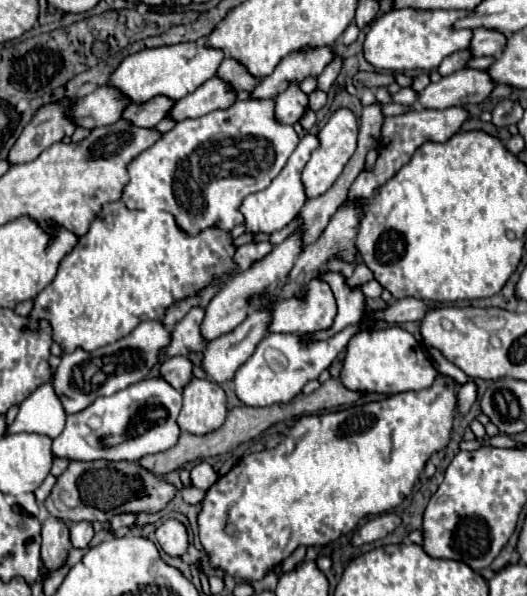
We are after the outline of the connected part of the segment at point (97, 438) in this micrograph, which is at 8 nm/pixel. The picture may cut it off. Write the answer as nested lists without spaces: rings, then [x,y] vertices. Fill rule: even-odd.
[[[159,377],[145,379],[123,391],[117,391],[115,395],[95,399],[79,413],[67,415],[65,429],[57,439],[53,439],[51,451],[55,457],[69,461],[139,461],[145,455],[167,451],[177,443],[181,435],[181,429],[175,421],[179,411],[181,391],[175,391]],[[93,419],[95,423],[91,423]]]

